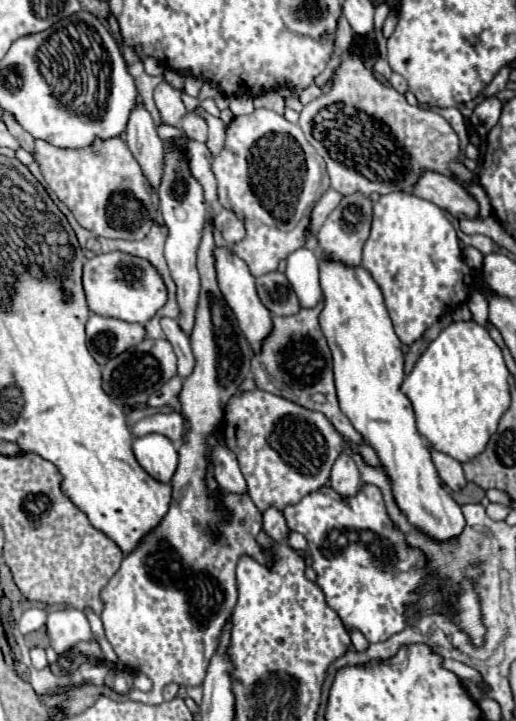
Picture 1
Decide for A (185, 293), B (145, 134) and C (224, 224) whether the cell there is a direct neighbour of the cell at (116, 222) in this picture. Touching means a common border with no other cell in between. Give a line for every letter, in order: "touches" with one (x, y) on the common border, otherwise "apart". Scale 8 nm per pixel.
A: touches (158, 203)
B: touches (139, 165)
C: apart

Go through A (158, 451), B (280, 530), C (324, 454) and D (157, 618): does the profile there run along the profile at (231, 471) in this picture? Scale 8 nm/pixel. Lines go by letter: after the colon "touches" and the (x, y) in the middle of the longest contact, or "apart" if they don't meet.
A: apart
B: apart
C: touches (238, 465)
D: touches (234, 493)

